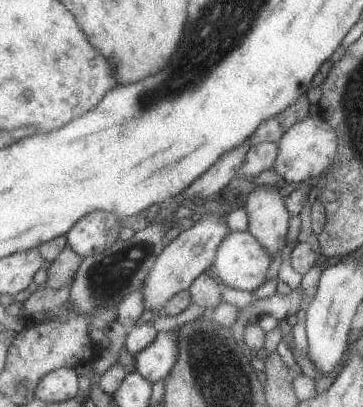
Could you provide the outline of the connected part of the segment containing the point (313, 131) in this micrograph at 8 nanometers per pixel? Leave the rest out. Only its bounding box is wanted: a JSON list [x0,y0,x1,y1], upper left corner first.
[272,114,337,185]

